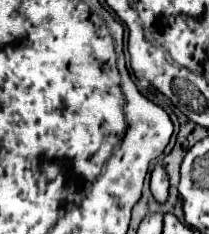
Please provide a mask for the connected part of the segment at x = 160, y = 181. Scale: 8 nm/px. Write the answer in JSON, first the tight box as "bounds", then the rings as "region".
{"bounds":[150,164,170,202],"region":[[[156,164],[154,170],[152,170],[152,176],[150,176],[150,190],[152,190],[154,198],[158,202],[164,202],[168,198],[168,188],[170,188],[168,174],[166,174],[162,164]]]}

